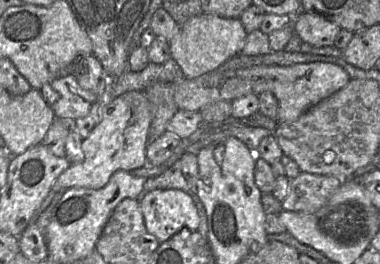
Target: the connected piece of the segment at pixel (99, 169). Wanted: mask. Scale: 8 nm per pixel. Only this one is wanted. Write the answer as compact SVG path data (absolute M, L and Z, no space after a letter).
M128 91L110 102L101 104L99 123L81 144L84 153L83 162L70 164L67 170L58 177L39 207L38 214L43 213L49 203L53 202L57 191L66 191L70 188L101 189L116 171L132 172L144 167L151 119L151 105L143 91Z

